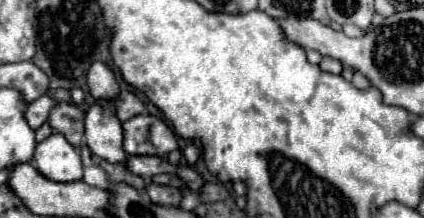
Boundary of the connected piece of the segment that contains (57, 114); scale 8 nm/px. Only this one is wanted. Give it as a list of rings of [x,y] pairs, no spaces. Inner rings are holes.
[[[58,103],[52,109],[52,115],[48,119],[50,127],[58,133],[62,133],[76,149],[82,147],[84,141],[84,111],[76,105],[68,103]]]

